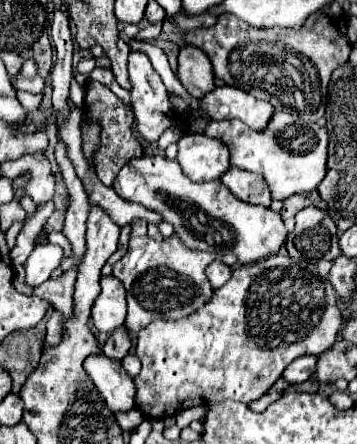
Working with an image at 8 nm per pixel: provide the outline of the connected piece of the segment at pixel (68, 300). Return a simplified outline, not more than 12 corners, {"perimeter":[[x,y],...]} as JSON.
{"perimeter":[[71,269],[57,279],[31,287],[61,311],[73,317],[75,277]]}

